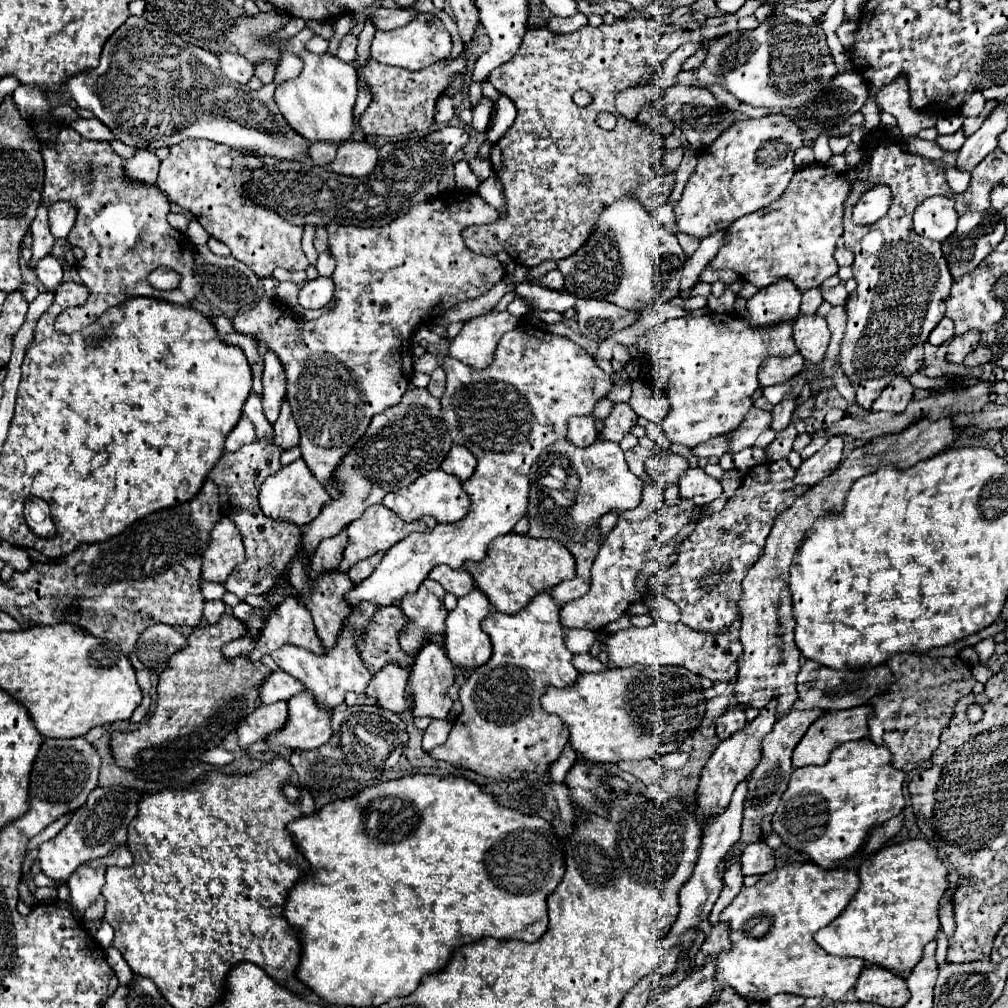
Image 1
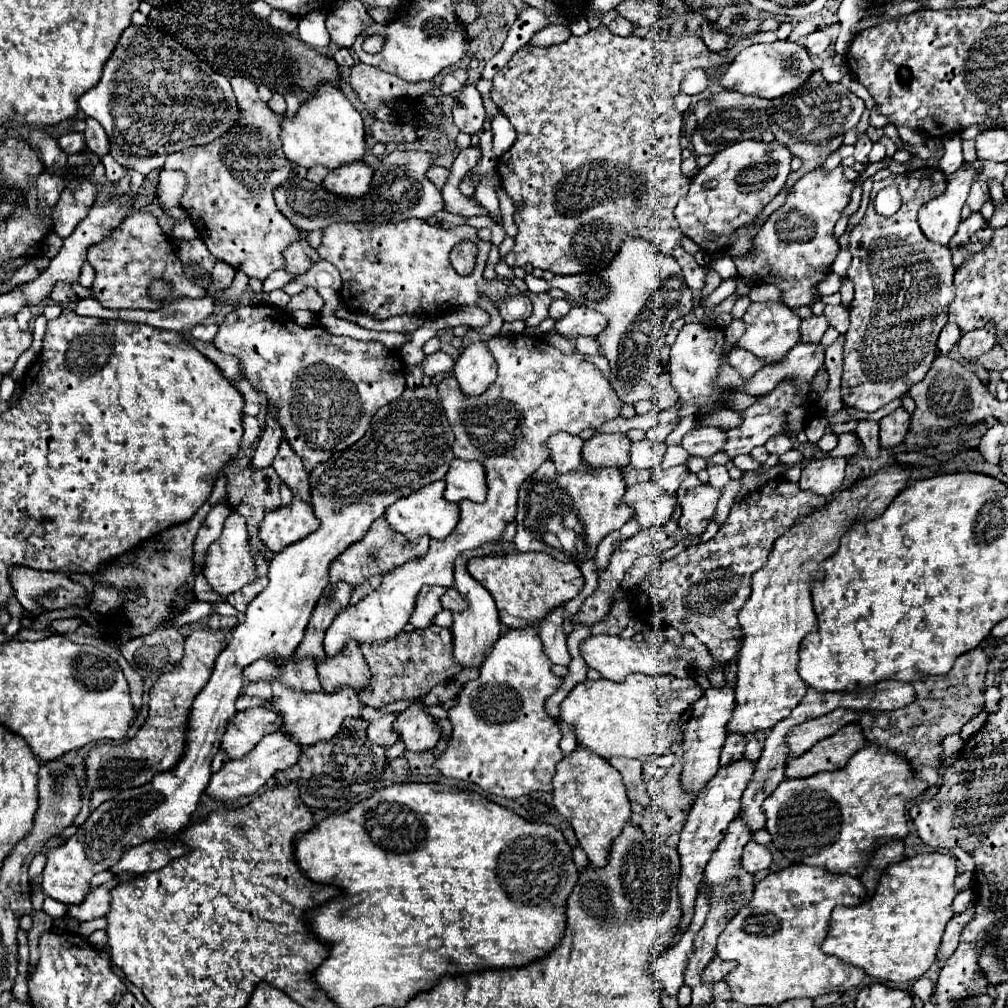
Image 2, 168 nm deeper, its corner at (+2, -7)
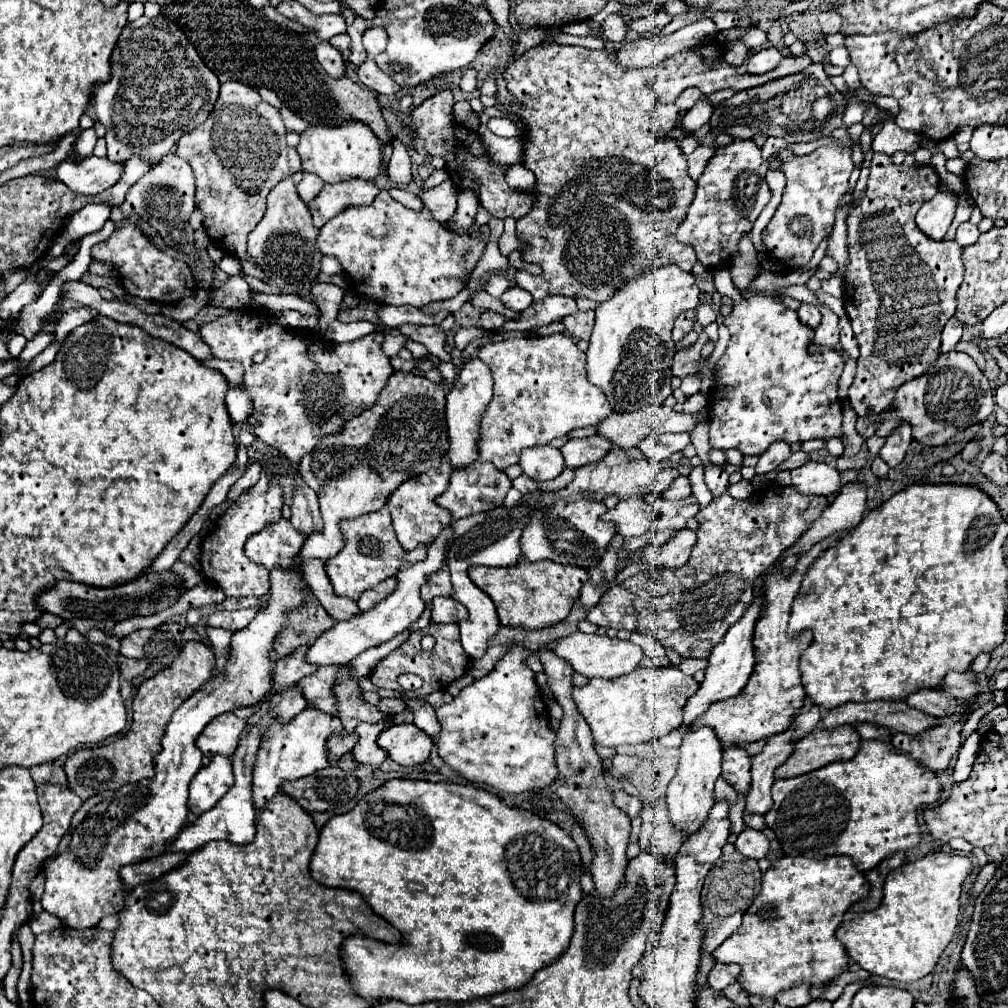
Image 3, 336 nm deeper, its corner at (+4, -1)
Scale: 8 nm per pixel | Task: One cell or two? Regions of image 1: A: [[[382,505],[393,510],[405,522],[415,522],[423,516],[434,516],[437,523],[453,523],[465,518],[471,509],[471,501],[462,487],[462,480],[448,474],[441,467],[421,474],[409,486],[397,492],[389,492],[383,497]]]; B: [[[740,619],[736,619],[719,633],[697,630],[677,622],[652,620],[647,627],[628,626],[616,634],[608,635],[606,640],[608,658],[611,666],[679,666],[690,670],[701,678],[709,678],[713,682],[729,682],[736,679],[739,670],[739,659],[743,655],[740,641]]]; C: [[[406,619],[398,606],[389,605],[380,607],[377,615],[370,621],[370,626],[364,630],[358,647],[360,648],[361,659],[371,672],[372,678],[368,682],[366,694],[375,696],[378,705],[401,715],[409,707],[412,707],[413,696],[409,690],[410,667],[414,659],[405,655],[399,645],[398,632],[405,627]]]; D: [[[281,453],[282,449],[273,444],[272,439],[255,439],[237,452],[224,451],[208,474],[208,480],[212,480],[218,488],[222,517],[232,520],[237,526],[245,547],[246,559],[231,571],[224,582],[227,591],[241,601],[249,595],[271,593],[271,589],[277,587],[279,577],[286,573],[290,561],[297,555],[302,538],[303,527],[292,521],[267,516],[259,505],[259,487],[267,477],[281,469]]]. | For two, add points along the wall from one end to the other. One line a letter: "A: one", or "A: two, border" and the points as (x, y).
A: one
B: one
C: two, border (409, 669), (396, 660), (388, 660), (372, 675)
D: one

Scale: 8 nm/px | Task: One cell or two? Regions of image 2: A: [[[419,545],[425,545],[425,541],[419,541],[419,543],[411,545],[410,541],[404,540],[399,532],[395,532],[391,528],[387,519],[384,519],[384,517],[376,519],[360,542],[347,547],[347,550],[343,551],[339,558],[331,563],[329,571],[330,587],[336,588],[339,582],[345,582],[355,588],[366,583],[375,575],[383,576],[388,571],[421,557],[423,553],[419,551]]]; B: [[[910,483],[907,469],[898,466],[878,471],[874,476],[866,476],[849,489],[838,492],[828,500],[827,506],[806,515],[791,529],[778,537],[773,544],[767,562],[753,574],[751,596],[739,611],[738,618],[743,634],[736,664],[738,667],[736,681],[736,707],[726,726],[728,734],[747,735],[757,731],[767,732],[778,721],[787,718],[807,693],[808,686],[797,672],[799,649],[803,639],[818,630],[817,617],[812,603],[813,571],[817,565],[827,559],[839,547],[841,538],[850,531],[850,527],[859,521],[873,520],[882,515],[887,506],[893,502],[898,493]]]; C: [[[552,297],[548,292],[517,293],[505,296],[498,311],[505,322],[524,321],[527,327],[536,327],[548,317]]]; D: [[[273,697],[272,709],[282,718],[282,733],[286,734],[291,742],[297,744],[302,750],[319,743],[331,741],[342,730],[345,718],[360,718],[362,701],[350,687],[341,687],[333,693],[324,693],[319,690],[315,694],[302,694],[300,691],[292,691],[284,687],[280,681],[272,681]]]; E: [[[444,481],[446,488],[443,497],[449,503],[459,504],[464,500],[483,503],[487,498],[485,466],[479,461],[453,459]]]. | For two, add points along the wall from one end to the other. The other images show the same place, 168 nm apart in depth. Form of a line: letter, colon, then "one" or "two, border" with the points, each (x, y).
A: one
B: one
C: two, border (526, 294), (530, 300), (532, 311), (524, 322)
D: one
E: one

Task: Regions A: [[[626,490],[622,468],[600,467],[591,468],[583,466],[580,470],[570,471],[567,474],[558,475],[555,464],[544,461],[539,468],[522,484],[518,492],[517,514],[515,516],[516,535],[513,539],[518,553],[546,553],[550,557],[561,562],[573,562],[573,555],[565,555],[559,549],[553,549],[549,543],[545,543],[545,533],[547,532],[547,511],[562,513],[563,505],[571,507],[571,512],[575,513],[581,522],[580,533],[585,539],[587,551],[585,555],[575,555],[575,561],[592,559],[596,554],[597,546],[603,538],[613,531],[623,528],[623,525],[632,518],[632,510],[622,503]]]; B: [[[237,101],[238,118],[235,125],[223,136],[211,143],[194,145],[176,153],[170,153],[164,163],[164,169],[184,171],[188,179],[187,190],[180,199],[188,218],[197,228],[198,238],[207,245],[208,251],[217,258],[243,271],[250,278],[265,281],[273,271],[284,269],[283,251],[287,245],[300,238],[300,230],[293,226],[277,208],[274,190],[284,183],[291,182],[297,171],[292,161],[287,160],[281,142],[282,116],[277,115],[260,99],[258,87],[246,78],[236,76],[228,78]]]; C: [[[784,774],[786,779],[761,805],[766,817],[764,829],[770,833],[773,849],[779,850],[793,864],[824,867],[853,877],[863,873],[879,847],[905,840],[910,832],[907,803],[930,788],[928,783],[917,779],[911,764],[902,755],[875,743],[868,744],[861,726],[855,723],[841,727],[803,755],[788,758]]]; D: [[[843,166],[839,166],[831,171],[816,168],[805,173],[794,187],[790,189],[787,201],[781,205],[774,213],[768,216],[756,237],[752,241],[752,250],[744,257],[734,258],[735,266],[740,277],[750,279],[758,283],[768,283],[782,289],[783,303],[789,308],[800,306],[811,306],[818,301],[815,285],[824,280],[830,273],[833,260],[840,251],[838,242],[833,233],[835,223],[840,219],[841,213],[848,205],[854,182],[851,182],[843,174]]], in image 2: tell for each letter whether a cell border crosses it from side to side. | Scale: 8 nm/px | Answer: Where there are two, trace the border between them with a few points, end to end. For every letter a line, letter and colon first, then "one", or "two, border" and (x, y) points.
A: one
B: one
C: two, border (867, 744), (857, 750), (841, 768), (817, 772), (810, 776), (786, 779)
D: one

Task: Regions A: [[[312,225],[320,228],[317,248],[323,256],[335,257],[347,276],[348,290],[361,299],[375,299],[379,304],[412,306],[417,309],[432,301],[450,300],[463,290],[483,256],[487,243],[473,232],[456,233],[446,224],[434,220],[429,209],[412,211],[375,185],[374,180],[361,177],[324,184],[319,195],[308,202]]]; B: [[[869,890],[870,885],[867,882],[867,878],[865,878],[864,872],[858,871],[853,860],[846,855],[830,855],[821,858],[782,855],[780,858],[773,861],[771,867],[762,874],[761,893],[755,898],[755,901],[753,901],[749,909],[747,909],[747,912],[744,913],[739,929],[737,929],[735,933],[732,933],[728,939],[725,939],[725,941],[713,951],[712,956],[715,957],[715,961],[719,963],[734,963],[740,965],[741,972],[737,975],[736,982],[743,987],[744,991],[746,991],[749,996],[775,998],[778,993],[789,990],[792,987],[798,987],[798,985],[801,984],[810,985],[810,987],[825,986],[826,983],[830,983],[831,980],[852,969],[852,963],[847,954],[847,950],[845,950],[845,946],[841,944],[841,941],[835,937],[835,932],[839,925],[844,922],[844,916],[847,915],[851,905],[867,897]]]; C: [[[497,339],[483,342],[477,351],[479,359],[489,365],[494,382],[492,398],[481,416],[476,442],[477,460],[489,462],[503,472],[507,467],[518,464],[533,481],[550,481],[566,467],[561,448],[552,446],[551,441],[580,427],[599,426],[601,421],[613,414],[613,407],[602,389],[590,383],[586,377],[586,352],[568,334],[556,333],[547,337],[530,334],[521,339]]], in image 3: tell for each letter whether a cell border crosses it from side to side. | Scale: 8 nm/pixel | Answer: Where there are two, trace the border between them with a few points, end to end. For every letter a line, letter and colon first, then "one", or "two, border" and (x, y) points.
A: two, border (381, 191), (368, 204), (344, 208), (319, 227)
B: one
C: two, border (549, 444), (534, 444), (526, 447), (520, 453), (518, 463)

